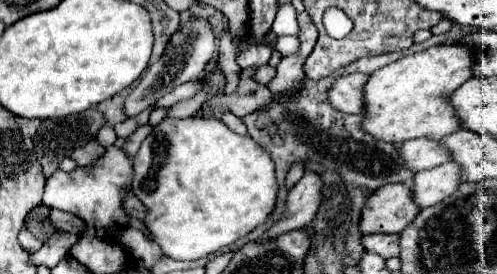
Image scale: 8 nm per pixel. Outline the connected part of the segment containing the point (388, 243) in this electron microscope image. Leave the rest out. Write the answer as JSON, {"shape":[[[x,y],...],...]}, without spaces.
{"shape":[[[368,234],[368,236],[362,236],[362,244],[368,252],[380,254],[382,258],[400,256],[400,236],[398,234]]]}

